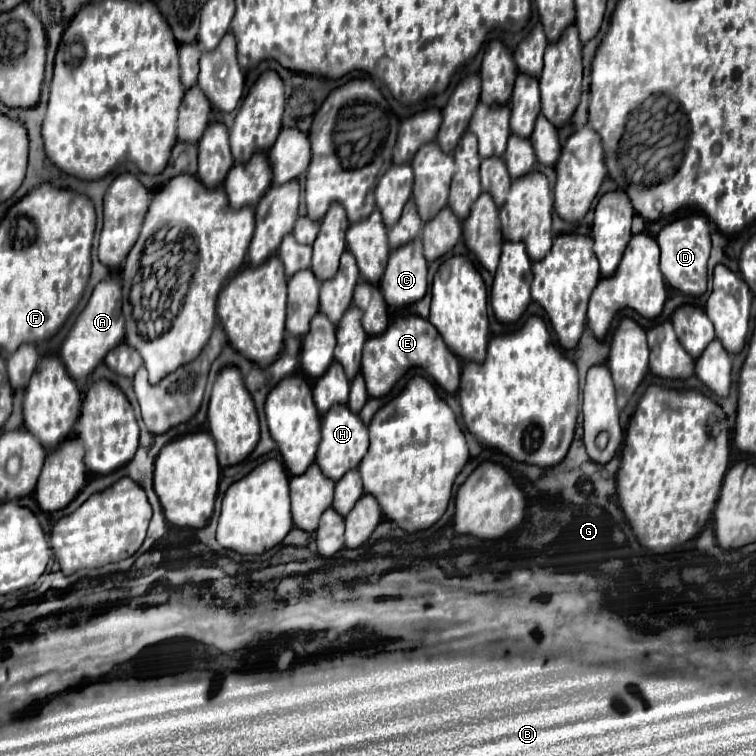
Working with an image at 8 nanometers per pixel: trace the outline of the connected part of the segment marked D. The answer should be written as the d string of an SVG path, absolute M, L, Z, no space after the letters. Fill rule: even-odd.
M695 213L663 225L657 243L661 247L661 273L665 281L687 295L703 295L707 291L707 261L711 251L707 217Z

